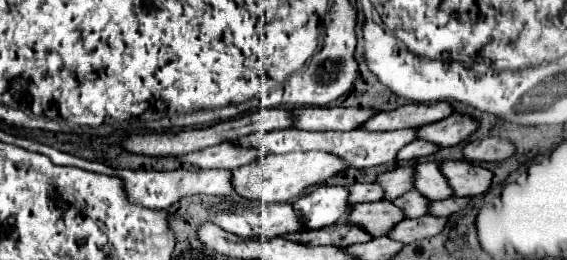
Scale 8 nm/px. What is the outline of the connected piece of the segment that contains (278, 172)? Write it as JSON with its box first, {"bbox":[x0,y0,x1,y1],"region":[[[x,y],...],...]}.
{"bbox":[231,152,347,202],"region":[[[291,152],[291,154],[269,154],[265,158],[253,160],[245,166],[239,166],[231,170],[233,178],[233,190],[249,200],[261,200],[261,202],[289,202],[301,196],[301,192],[307,186],[315,186],[325,182],[327,178],[335,176],[337,172],[347,170],[345,162],[341,158],[333,158],[325,152]]]}

